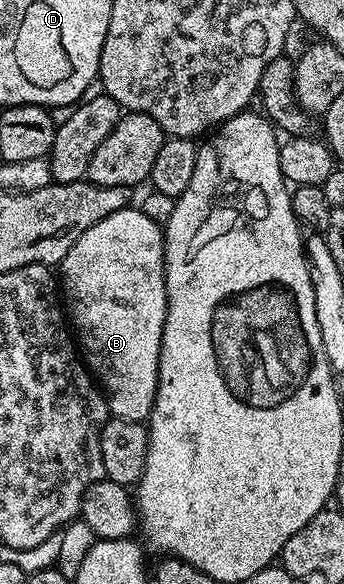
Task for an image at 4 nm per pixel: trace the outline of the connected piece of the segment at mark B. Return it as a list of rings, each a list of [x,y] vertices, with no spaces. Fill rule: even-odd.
[[[129,205],[105,217],[105,221],[97,221],[93,229],[85,229],[85,233],[73,241],[73,249],[65,253],[61,264],[65,311],[77,336],[82,358],[107,400],[108,412],[121,421],[146,424],[159,388],[161,337],[167,312],[163,233],[160,223],[149,218],[142,209],[134,211],[134,206]]]

